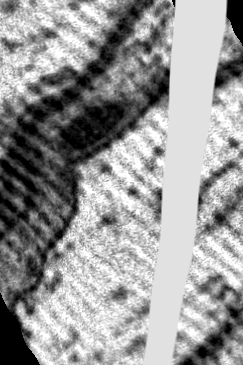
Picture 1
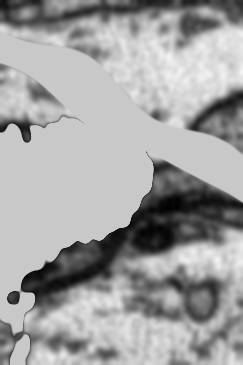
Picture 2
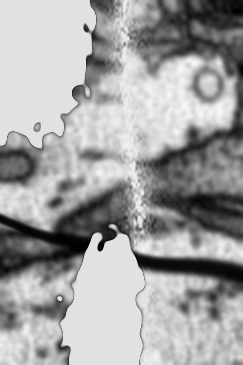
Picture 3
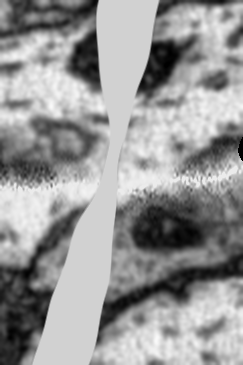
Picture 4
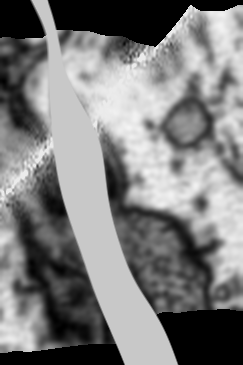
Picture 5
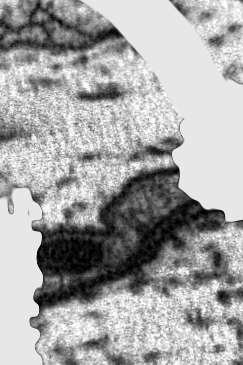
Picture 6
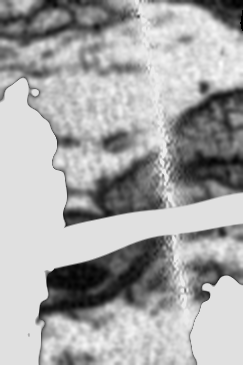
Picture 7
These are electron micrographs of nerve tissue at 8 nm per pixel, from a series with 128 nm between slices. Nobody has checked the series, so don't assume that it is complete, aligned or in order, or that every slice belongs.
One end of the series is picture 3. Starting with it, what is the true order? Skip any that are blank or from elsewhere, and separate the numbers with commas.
3, 2, 7, 6, 1, 5, 4

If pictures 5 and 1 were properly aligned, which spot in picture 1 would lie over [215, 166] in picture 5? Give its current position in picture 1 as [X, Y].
[119, 234]

